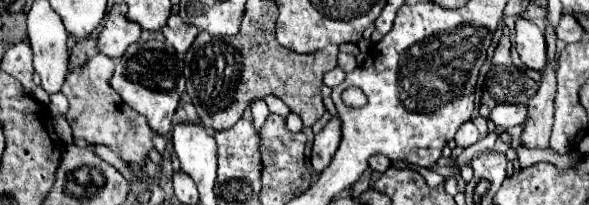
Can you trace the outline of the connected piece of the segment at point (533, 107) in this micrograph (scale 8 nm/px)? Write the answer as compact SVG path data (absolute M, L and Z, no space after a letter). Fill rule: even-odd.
M546 20L546 46L548 46L548 64L542 72L538 94L528 102L528 116L522 132L524 148L550 148L552 134L552 116L554 116L554 94L556 94L556 34L552 24Z

